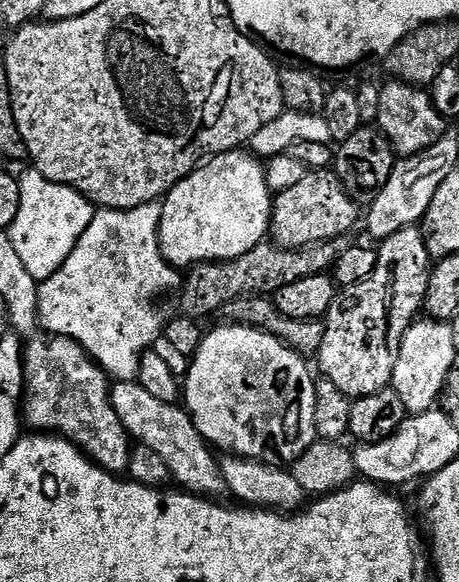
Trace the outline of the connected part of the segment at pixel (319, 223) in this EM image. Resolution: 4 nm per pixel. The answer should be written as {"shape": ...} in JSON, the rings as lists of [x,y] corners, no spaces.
{"shape":[[[333,171],[307,172],[296,187],[277,194],[272,201],[270,228],[272,237],[279,246],[285,249],[302,249],[307,245],[320,244],[349,234],[354,224],[359,224],[359,202],[351,197],[350,192],[342,185],[337,173]]]}

